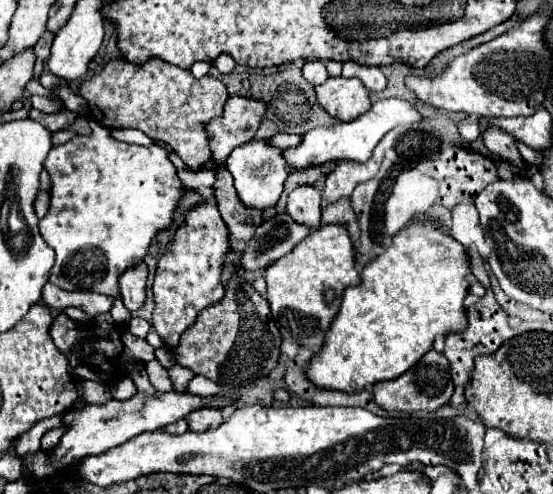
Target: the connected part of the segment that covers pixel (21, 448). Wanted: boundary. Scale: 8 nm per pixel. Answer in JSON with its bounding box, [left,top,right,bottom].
[16,415,63,457]

